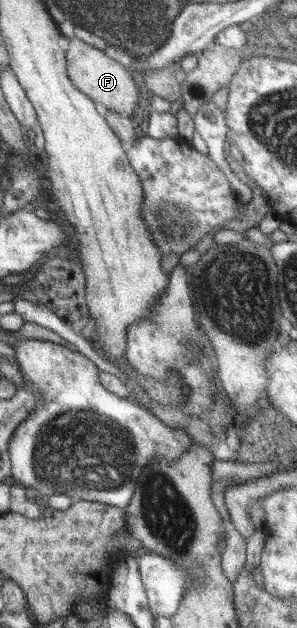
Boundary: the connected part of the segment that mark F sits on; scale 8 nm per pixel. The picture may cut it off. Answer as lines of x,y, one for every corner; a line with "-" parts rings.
76,36
68,40
67,49
69,50
69,77
72,81
101,109
106,108
133,118
132,110
138,100
138,88
136,88
136,82
132,80
132,72
124,68
117,59
110,58
105,51
90,46

